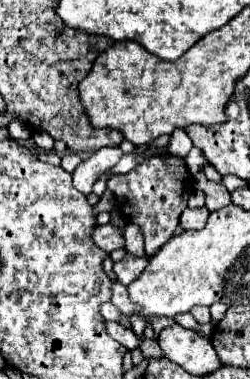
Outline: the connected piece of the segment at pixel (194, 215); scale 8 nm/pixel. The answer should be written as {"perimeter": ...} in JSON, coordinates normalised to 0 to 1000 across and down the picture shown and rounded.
{"perimeter":[[[744,546],[744,557],[728,557],[728,573],[720,573],[720,594],[736,604],[808,604],[824,594],[824,578],[832,578],[840,557],[824,546],[792,546],[792,551],[760,551]]]}

